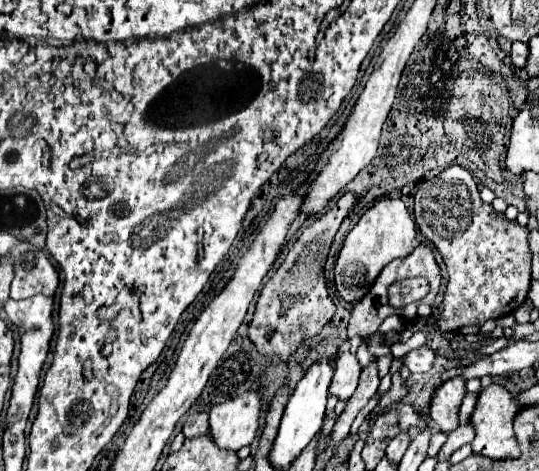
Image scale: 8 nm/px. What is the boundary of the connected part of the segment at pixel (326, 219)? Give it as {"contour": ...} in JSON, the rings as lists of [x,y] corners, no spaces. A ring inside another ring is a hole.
{"contour":[[[346,191],[332,207],[330,211],[318,215],[296,239],[292,249],[288,251],[284,263],[278,267],[278,271],[270,277],[270,281],[264,285],[258,303],[254,321],[250,325],[250,339],[264,355],[280,355],[282,359],[288,359],[300,345],[304,337],[316,335],[322,331],[322,327],[332,321],[336,303],[330,297],[324,281],[324,263],[330,251],[330,245],[334,241],[334,235],[348,215],[348,211],[354,207],[358,195],[354,191]]]}

